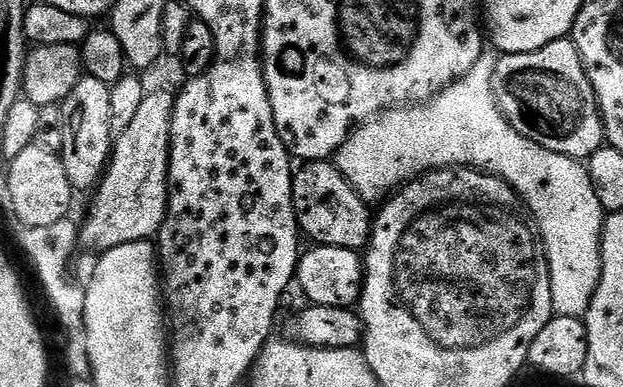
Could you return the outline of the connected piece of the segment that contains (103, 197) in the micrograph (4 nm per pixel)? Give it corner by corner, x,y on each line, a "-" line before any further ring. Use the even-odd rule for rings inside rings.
166,89
153,92
142,98
142,103
133,111
129,124
120,128
113,144
105,174
92,196
93,204
89,207
89,216
79,227
79,243
89,251
104,253
115,249
115,245
123,245
140,239
152,240
157,230
163,225
165,211
169,208
169,146
171,145
171,121
173,120
172,90

